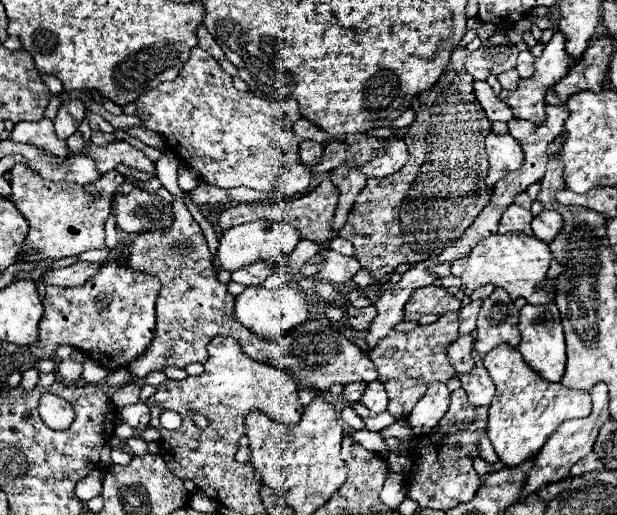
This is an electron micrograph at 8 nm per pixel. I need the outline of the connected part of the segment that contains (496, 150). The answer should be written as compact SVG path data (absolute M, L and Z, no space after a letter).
M491 132L485 140L485 150L489 158L489 174L485 182L489 188L493 188L497 180L503 178L507 172L519 170L523 166L523 150L511 134L497 136Z

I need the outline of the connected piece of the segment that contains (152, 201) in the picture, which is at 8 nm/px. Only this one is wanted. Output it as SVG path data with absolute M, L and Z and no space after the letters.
M133 188L129 194L115 192L111 200L117 226L129 234L143 234L155 228L171 226L171 204L157 194L149 194L141 188Z

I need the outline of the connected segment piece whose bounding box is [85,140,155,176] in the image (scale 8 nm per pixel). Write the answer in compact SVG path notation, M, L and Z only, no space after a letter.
M121 140L109 144L105 148L91 144L85 154L95 160L101 174L107 174L107 172L115 170L119 164L123 164L127 168L135 168L139 172L155 176L155 164L141 150L137 150L131 144L121 142Z

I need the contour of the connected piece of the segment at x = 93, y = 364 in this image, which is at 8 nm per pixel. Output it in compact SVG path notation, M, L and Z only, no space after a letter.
M88 358L84 362L84 369L82 372L82 379L86 384L97 384L104 380L109 371L99 364L99 362Z

